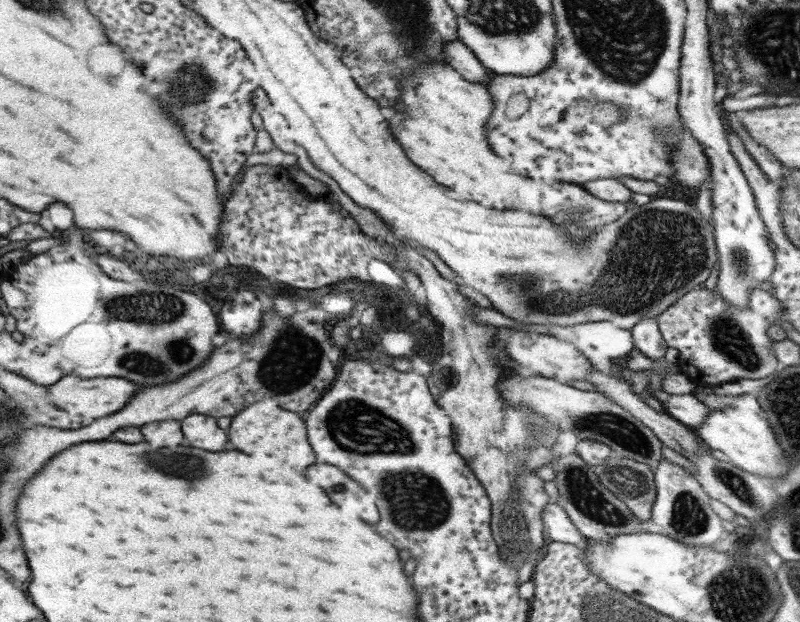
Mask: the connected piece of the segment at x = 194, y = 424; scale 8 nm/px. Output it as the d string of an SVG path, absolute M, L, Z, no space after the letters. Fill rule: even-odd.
M191 414L181 420L181 432L183 438L189 442L193 448L217 452L223 450L227 444L225 432L215 426L215 418L203 416L203 414Z

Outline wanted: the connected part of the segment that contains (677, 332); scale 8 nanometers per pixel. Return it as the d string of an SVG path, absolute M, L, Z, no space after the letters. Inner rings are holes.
M705 287L688 290L655 316L655 319L665 344L678 352L679 372L695 382L697 387L715 386L738 378L757 380L776 371L776 360L770 349L773 341L765 333L769 325L767 319L751 309L736 309L733 305L728 305L717 291L707 290Z

